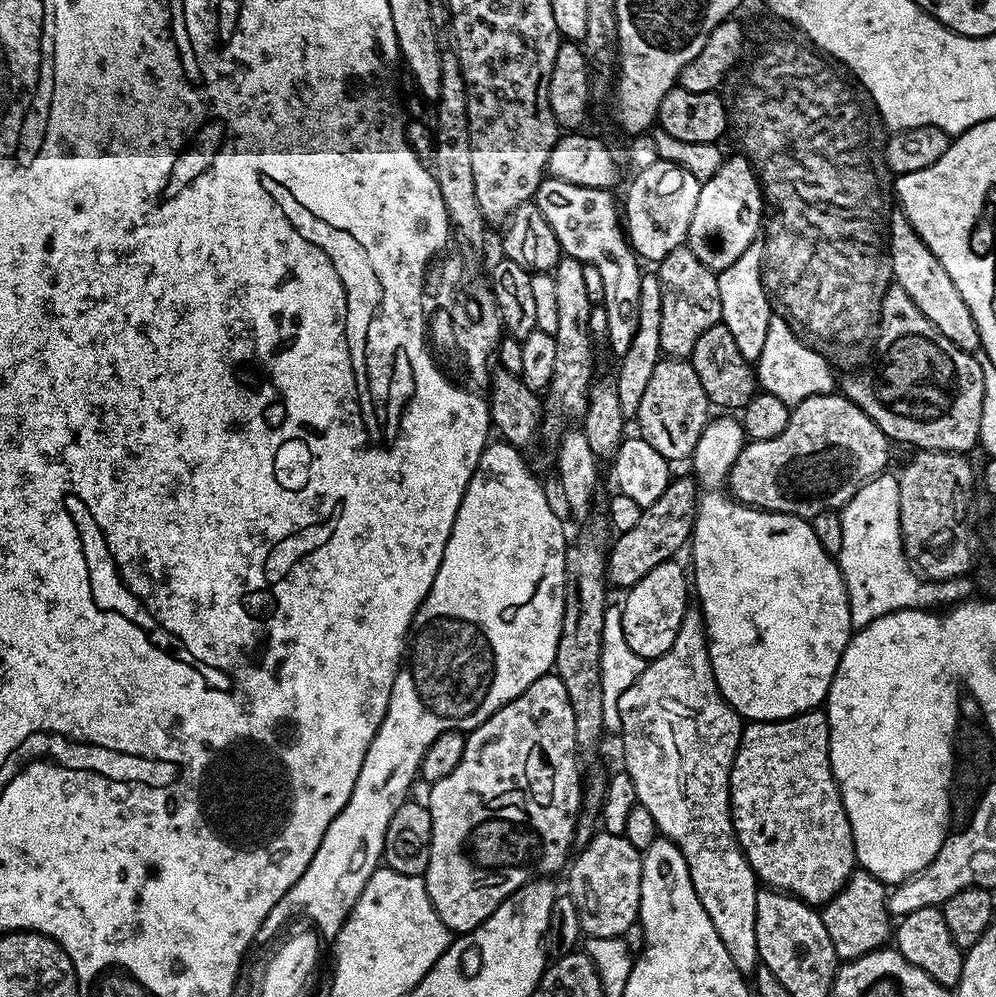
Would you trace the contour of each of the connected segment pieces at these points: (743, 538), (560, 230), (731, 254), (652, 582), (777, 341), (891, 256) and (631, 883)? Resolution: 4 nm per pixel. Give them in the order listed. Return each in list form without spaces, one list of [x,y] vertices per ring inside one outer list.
[[[708,492],[699,497],[698,507],[696,510],[696,525],[692,528],[692,539],[690,541],[690,549],[692,548],[692,560],[696,563],[696,580],[694,576],[694,596],[698,601],[698,607],[704,613],[704,626],[708,634],[708,653],[712,659],[712,669],[714,670],[714,678],[716,679],[717,686],[720,687],[720,693],[727,700],[728,705],[739,712],[745,721],[755,722],[758,720],[788,720],[791,716],[801,716],[804,712],[811,712],[819,709],[821,705],[827,701],[828,691],[832,685],[834,674],[838,670],[838,662],[844,653],[844,647],[847,646],[849,640],[854,635],[854,625],[850,618],[850,606],[848,605],[848,588],[844,584],[844,575],[840,572],[839,563],[833,557],[829,556],[826,550],[818,542],[815,537],[814,530],[811,523],[803,516],[787,516],[781,512],[761,512],[759,508],[749,508],[747,504],[737,504],[735,500],[729,498],[727,495],[719,496],[716,492]]]
[[[545,178],[538,186],[534,203],[546,222],[550,223],[561,251],[582,264],[597,267],[604,285],[602,305],[608,316],[606,340],[614,357],[621,358],[628,351],[637,330],[637,309],[643,273],[639,268],[639,257],[623,228],[618,200],[616,204],[612,195],[609,190]]]
[[[742,154],[721,159],[716,173],[703,181],[698,194],[698,206],[694,206],[694,218],[690,218],[690,230],[686,247],[711,272],[725,272],[747,248],[753,247],[756,231],[760,228],[760,215],[766,209],[760,181],[752,169],[752,163]]]
[[[673,558],[654,566],[646,578],[642,578],[634,587],[627,589],[628,596],[620,608],[622,630],[626,634],[626,646],[634,650],[646,662],[666,654],[674,646],[674,638],[682,626],[684,613],[690,607],[690,580],[684,577],[684,568],[679,559]]]
[[[774,314],[766,330],[766,346],[762,346],[760,359],[754,364],[759,387],[789,406],[801,404],[811,396],[823,396],[833,391],[833,369],[829,361],[819,351],[807,348],[799,338],[797,329],[783,315]]]
[[[893,211],[892,221],[886,224],[886,260],[892,263],[892,276],[895,287],[904,291],[918,306],[918,310],[928,319],[937,330],[950,342],[957,344],[963,352],[975,353],[980,348],[980,335],[970,314],[970,306],[962,302],[962,294],[958,294],[958,286],[946,274],[942,262],[934,258],[934,254],[922,242],[911,222],[904,213]]]
[[[601,831],[588,844],[588,861],[584,864],[584,888],[588,891],[588,905],[579,909],[580,931],[585,937],[592,940],[615,940],[627,937],[627,932],[637,927],[640,906],[640,883],[642,882],[641,849],[638,849],[623,836],[611,836],[606,831]]]

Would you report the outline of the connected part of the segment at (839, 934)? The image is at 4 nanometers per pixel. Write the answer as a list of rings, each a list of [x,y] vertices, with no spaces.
[[[863,870],[853,871],[849,880],[835,898],[819,909],[822,926],[826,926],[826,934],[836,951],[837,961],[857,960],[874,950],[885,947],[894,936],[894,920],[888,910],[888,892],[886,886],[878,878],[874,878]]]

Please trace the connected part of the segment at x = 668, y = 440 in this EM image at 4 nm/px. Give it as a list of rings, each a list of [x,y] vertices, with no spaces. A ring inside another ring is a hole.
[[[661,358],[654,366],[650,382],[643,391],[642,400],[634,417],[634,423],[640,427],[639,435],[662,458],[669,462],[684,460],[693,455],[700,439],[702,430],[710,421],[710,405],[706,398],[706,390],[702,390],[702,382],[698,382],[698,374],[694,366],[684,358]]]

